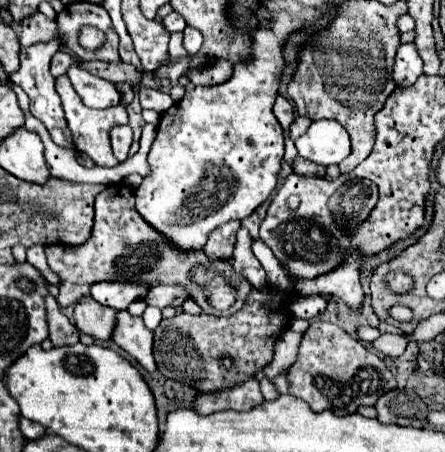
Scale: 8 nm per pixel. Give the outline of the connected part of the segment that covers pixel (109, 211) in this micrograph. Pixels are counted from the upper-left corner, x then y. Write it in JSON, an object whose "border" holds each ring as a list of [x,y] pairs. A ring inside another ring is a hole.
{"border":[[[111,185],[103,193],[97,195],[94,204],[94,225],[93,235],[87,243],[75,249],[61,249],[59,245],[47,245],[47,263],[51,271],[55,271],[61,277],[61,287],[59,287],[59,305],[75,305],[83,297],[89,295],[89,289],[93,283],[99,281],[125,281],[125,283],[145,283],[149,287],[157,285],[175,285],[183,287],[191,299],[197,303],[202,311],[217,317],[230,316],[241,310],[247,296],[251,291],[251,284],[242,276],[234,272],[233,259],[212,260],[203,251],[181,251],[165,235],[161,235],[155,227],[149,227],[145,219],[137,213],[135,209],[135,195],[133,187],[129,185]],[[195,264],[209,265],[216,271],[223,273],[232,285],[237,287],[237,299],[233,306],[227,310],[217,310],[207,302],[207,295],[191,283],[191,269]]]}

